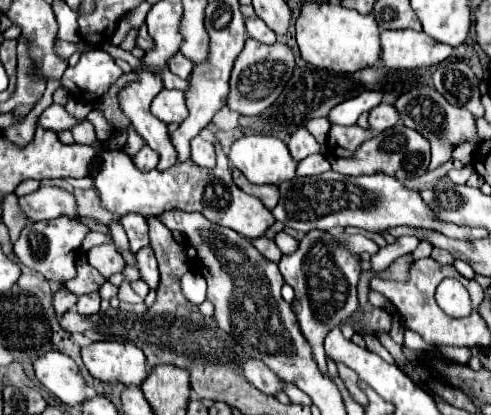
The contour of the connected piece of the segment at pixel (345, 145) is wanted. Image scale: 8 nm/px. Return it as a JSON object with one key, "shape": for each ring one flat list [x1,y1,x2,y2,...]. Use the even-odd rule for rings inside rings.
{"shape":[[332,126,328,132,328,150,338,156,338,158,350,158,354,156,354,152,358,150,358,146,366,140,370,140,374,134,372,130,364,130,360,126,350,126,350,128,342,128,342,126]]}

